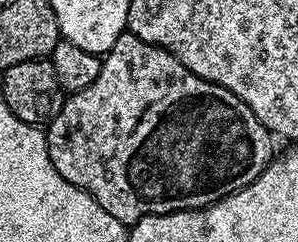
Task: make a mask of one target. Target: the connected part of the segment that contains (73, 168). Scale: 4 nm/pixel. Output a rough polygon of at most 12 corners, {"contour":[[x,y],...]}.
{"contour":[[127,32],[46,127],[131,224],[249,186],[274,135]]}

